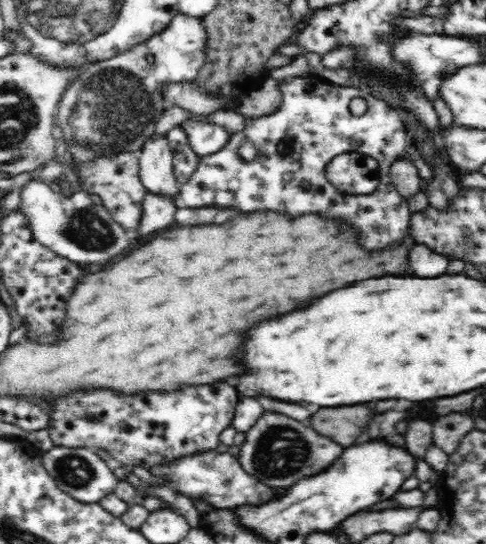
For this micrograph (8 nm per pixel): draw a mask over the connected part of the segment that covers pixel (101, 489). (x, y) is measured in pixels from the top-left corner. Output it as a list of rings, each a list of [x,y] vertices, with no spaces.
[[[53,446],[42,455],[42,462],[61,490],[85,503],[97,503],[105,495],[114,493],[119,483],[119,478],[91,448]]]

